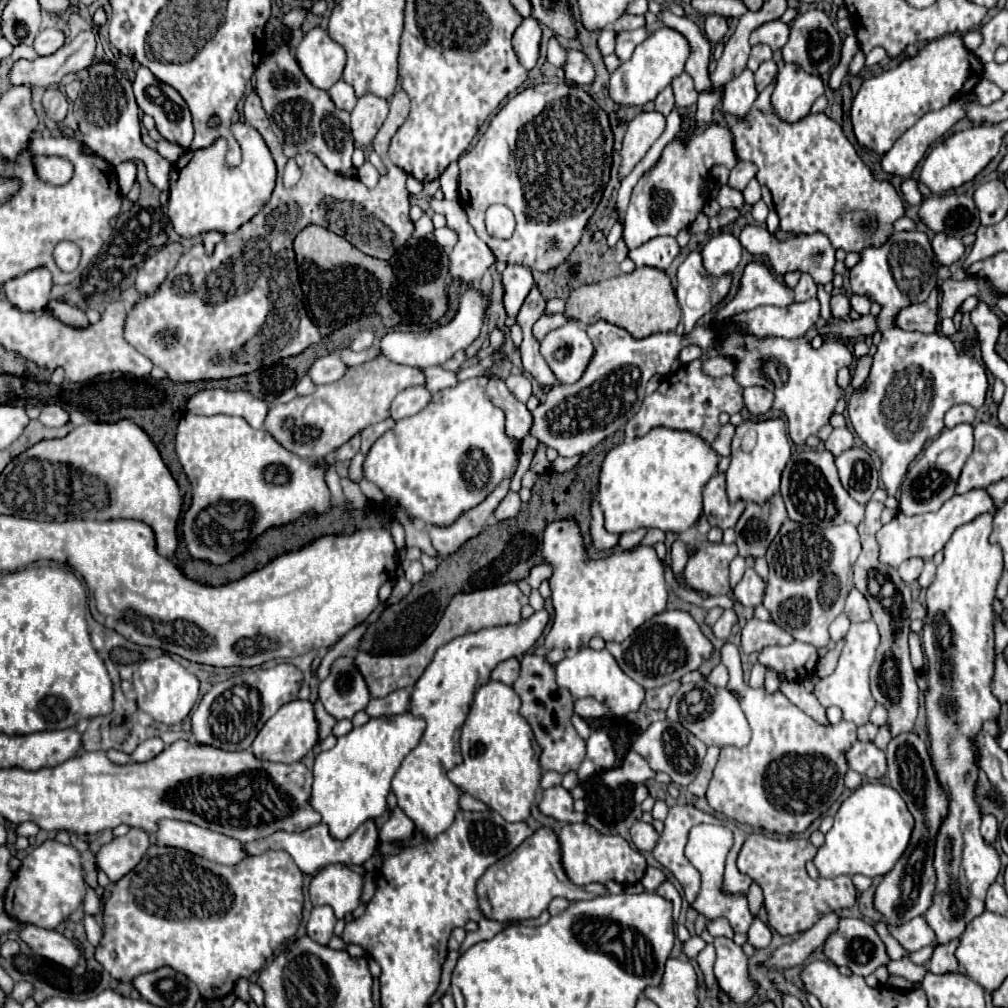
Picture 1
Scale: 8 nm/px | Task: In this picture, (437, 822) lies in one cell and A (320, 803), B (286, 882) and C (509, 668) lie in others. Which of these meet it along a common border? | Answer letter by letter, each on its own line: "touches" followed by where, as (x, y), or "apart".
A: touches (412, 748)
B: apart
C: touches (500, 662)

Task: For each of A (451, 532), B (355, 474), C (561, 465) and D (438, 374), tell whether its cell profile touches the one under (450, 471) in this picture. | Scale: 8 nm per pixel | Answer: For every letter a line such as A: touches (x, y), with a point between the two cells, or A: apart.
A: touches (468, 508)
B: touches (362, 465)
C: apart
D: touches (446, 388)

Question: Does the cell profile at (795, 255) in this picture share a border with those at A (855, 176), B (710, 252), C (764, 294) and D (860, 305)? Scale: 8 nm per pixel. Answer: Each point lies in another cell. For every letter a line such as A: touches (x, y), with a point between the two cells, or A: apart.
A: touches (816, 232)
B: touches (740, 241)
C: touches (769, 267)
D: apart

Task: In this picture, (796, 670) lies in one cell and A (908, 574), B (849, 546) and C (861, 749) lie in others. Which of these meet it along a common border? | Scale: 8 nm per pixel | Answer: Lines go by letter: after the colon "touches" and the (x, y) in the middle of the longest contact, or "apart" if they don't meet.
A: apart
B: touches (808, 643)
C: apart

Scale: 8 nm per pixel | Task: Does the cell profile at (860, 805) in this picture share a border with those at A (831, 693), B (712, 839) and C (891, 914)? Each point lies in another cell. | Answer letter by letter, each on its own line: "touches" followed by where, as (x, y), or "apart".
A: apart
B: apart
C: touches (913, 825)

